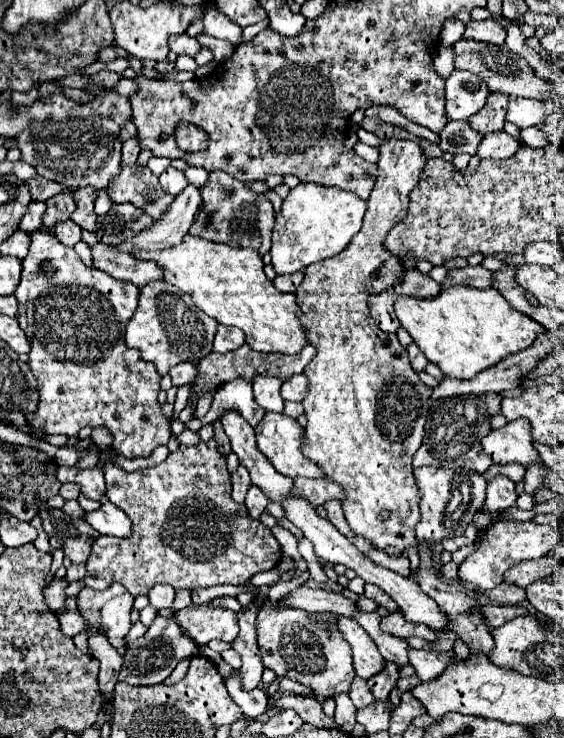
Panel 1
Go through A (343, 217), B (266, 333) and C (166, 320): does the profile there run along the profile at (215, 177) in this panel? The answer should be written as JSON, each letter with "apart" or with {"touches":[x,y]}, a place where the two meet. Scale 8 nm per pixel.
{"A":{"touches":[271,233]},"B":{"touches":[223,242]},"C":"apart"}

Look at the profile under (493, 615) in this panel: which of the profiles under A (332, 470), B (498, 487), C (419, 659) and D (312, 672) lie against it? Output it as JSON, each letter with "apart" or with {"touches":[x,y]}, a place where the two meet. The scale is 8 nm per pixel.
{"A":{"touches":[483,616]},"B":"apart","C":"apart","D":"apart"}

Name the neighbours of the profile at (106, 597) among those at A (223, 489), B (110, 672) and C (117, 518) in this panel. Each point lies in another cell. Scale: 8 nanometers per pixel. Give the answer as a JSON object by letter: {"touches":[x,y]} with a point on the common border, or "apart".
{"A":{"touches":[109,585]},"B":{"touches":[106,637]},"C":"apart"}

